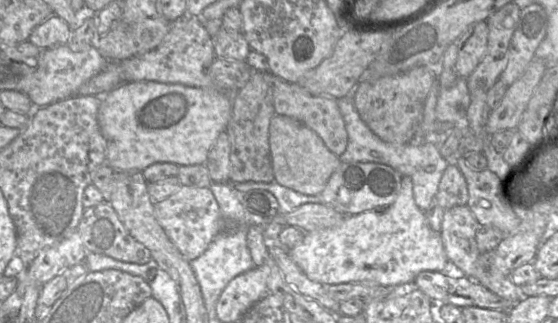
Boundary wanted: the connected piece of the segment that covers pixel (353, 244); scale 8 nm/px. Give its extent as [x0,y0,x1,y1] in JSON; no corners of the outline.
[288,176,449,286]

